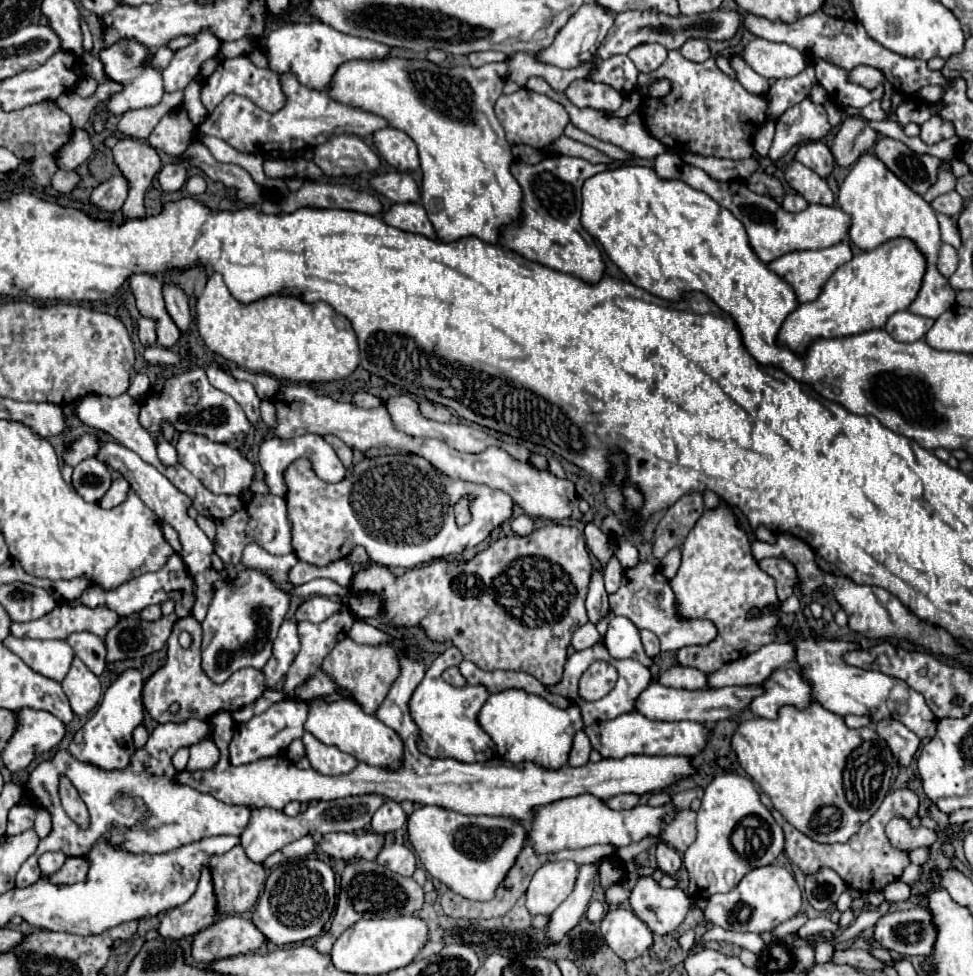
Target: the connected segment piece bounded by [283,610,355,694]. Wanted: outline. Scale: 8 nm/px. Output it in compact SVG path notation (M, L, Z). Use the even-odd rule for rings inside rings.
M341 610L319 624L307 620L297 624L301 650L285 676L285 684L283 684L285 694L293 694L295 688L305 684L321 668L323 658L335 648L335 644L347 638L353 622L355 616L349 610Z

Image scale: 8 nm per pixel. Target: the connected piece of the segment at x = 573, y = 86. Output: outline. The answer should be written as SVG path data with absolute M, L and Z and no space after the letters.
M589 78L573 80L567 86L565 94L579 108L591 106L591 108L605 110L605 112L615 112L623 102L623 96L615 88L611 88L609 84L603 84L603 82L593 82Z

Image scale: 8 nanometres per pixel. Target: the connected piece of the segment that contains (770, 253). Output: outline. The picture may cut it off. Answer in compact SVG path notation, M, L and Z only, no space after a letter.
M665 152L659 158L655 158L655 172L661 178L679 178L679 180L687 182L691 188L703 190L717 204L727 208L745 226L751 250L765 264L769 264L771 260L783 256L787 252L793 252L793 250L817 250L817 248L827 248L827 246L847 240L847 230L849 230L851 222L849 222L849 216L839 206L829 208L829 206L811 204L803 212L795 212L795 214L785 212L771 196L761 196L761 194L751 192L743 180L729 180L729 182L713 180L701 168L695 168L695 166L683 162L681 156L675 152Z

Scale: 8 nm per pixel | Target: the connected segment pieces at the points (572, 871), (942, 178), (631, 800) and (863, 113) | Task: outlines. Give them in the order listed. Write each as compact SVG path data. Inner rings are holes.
M571 860L545 862L531 878L527 888L527 910L537 914L551 914L573 890L579 866Z
M943 160L943 164L939 166L939 176L937 176L937 182L925 192L925 200L931 202L933 198L945 194L945 192L951 192L955 188L955 176L951 172L951 162L949 160Z
M620 794L607 800L607 804L615 810L629 809L639 804L640 797L635 794Z
M879 100L871 102L865 108L845 108L845 112L847 112L847 116L861 116L865 120L883 120L883 118L887 118L887 114L883 112Z

